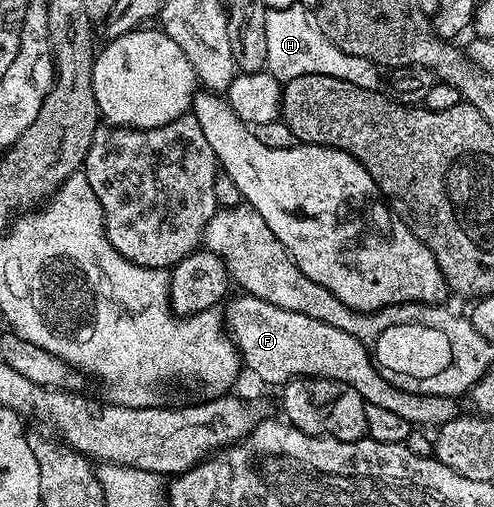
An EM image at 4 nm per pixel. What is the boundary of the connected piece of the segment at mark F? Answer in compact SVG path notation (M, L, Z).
M246 293L236 294L236 299L225 310L225 330L239 350L242 366L247 367L259 379L282 385L290 379L333 379L357 389L365 402L381 405L385 409L405 417L412 425L437 429L442 423L460 414L456 400L450 395L418 395L397 389L375 368L371 352L357 337L345 333L345 329L333 329L317 317L309 317L300 311L281 309L269 305Z

